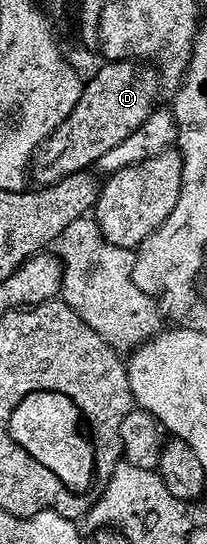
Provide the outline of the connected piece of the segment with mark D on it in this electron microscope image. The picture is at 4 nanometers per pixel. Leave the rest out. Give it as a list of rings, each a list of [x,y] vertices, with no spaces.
[[[108,60],[103,64],[105,66],[92,79],[89,77],[85,81],[82,96],[78,96],[78,104],[74,104],[74,112],[70,112],[70,116],[66,116],[66,120],[58,124],[56,131],[32,155],[30,178],[33,183],[49,186],[74,172],[95,167],[100,158],[110,152],[110,148],[122,144],[122,140],[126,140],[126,136],[130,136],[130,132],[134,132],[134,128],[141,126],[152,114],[156,86],[158,90],[157,79],[153,75],[152,79],[148,74],[139,74],[136,71],[137,63],[132,60]]]

